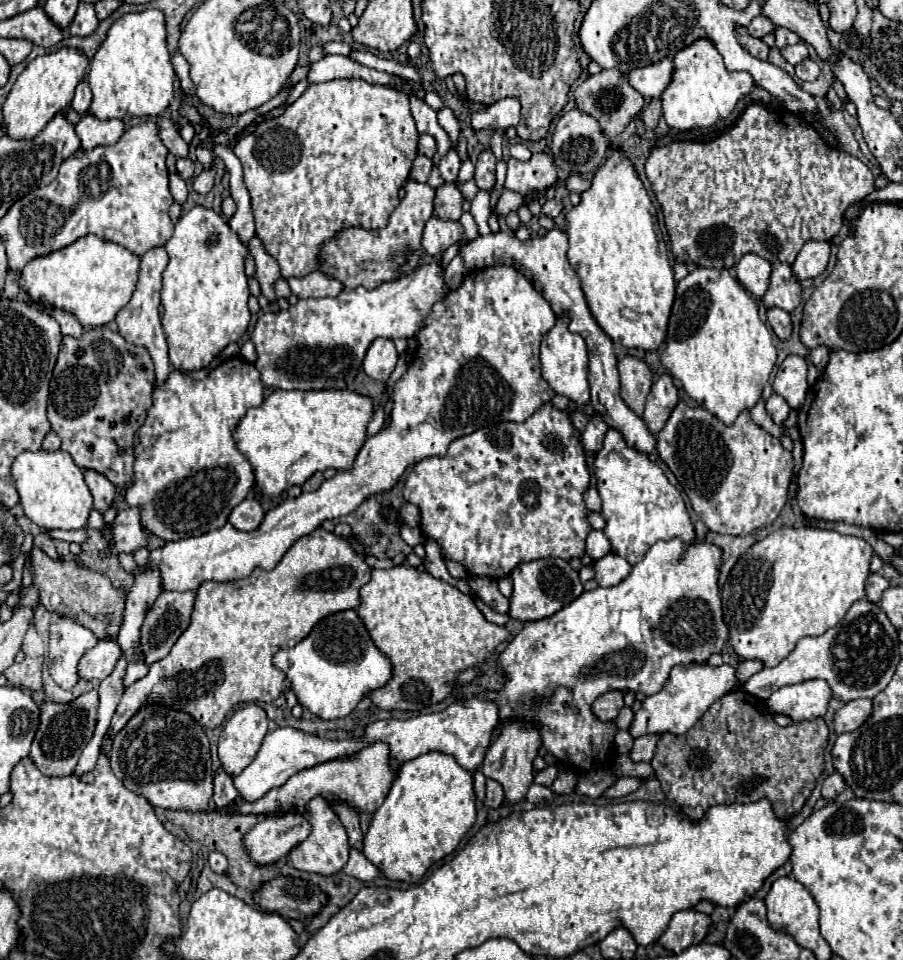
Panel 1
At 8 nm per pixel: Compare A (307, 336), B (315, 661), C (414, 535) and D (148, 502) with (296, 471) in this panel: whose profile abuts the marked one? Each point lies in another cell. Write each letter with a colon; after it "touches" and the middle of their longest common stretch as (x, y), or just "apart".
A: touches (309, 390)
B: apart
C: apart
D: touches (237, 446)

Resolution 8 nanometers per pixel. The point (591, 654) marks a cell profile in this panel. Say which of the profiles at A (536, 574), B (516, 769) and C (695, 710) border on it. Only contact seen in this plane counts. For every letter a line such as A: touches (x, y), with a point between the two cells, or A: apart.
A: touches (555, 612)
B: touches (525, 723)
C: touches (670, 672)

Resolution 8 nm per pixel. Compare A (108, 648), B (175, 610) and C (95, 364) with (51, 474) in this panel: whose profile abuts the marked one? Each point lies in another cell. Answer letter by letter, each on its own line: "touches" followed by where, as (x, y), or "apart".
A: apart
B: apart
C: touches (72, 459)

